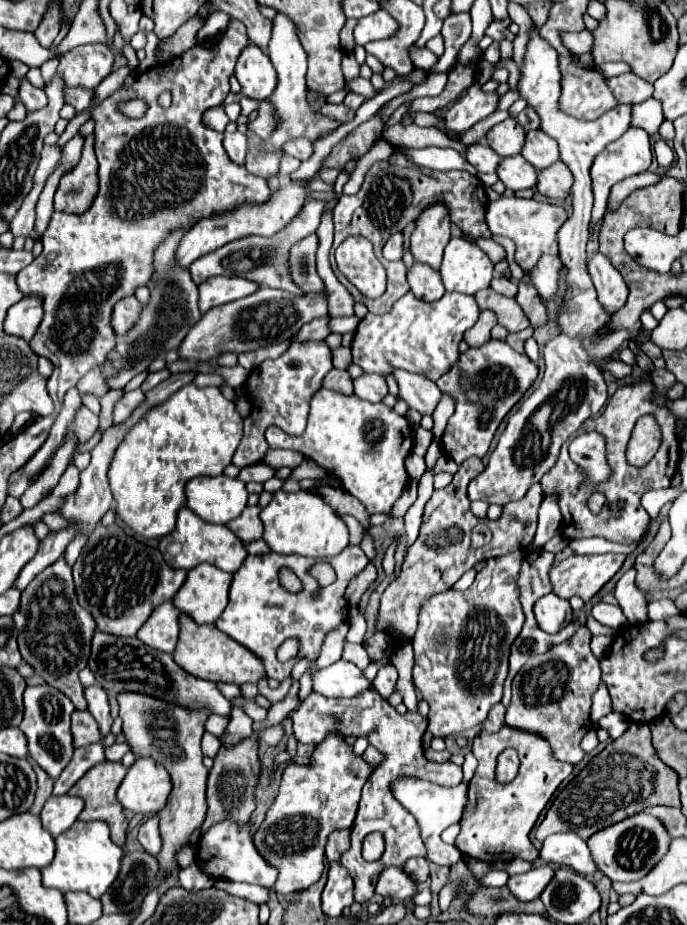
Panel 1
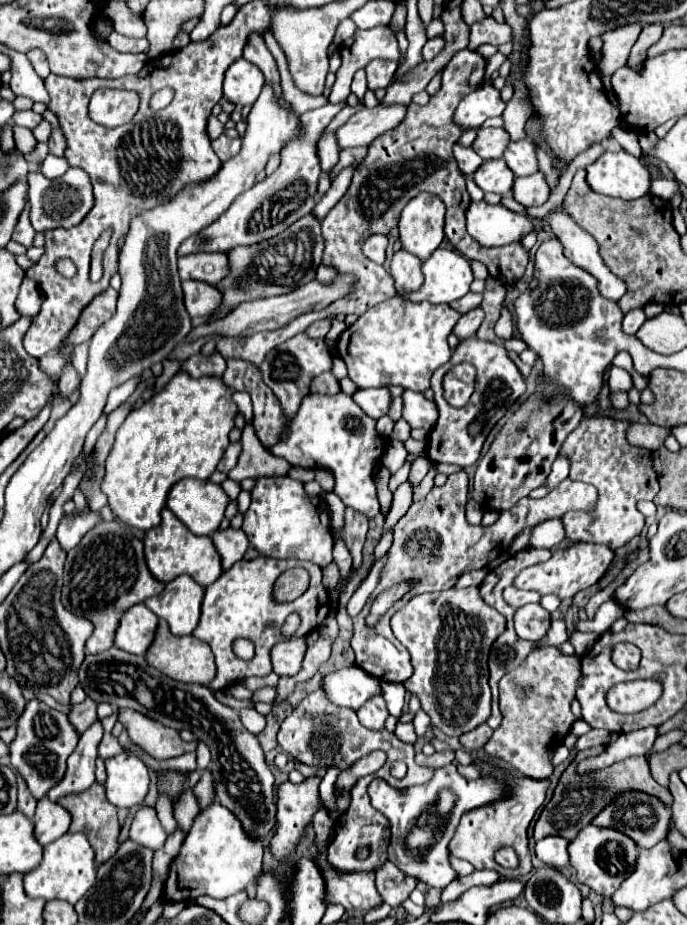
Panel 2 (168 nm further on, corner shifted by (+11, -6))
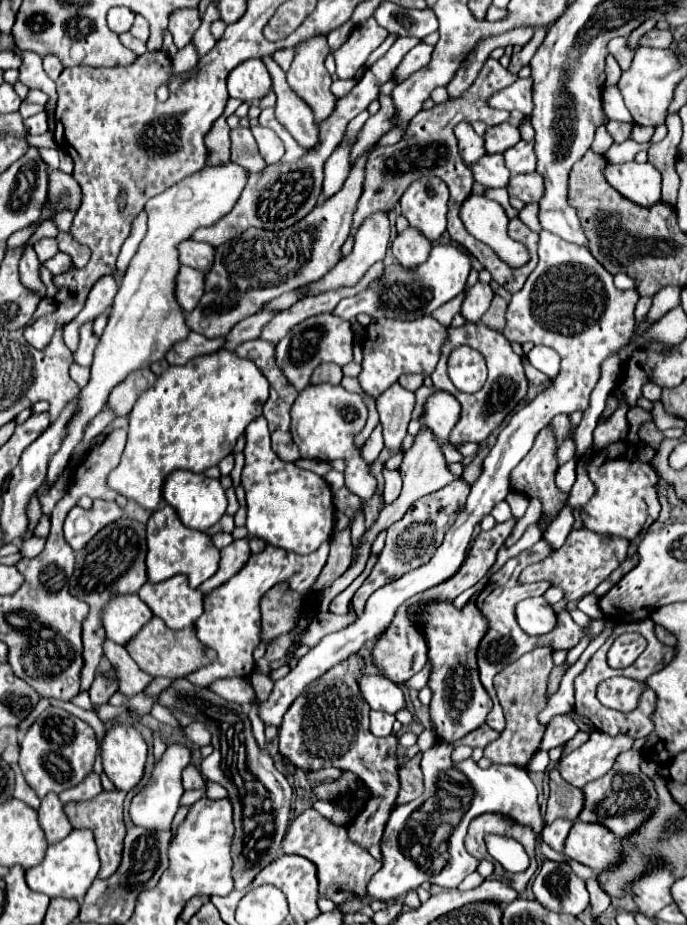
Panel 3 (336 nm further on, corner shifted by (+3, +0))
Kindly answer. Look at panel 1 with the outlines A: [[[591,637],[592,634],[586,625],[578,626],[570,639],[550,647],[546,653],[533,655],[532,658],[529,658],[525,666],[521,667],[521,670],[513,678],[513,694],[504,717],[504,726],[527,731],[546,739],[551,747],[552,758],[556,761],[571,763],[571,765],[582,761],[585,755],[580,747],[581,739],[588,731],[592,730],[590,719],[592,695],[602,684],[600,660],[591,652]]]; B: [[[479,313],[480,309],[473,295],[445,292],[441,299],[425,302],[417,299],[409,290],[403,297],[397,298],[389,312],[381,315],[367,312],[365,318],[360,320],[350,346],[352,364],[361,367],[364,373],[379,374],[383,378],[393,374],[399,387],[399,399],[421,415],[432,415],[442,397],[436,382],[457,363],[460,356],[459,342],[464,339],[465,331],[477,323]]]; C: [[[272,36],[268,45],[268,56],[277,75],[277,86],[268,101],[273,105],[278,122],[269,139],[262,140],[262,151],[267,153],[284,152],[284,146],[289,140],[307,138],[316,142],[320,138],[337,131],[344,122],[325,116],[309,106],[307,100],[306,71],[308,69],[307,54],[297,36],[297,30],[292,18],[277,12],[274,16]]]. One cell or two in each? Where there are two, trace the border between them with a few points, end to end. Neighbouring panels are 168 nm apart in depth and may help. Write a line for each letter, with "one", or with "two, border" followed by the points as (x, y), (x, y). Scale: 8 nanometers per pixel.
A: one
B: two, border (393, 373), (396, 369), (408, 370), (424, 375), (435, 382)
C: one

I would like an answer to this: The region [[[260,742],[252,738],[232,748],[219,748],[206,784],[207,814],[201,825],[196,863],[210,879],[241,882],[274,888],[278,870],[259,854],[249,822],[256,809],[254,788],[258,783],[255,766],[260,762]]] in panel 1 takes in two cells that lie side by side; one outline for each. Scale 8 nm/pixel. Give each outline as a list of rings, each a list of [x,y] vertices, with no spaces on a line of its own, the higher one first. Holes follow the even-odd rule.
[[[252,738],[243,740],[242,743],[232,748],[219,748],[217,756],[214,758],[212,769],[208,770],[208,780],[206,784],[207,814],[201,825],[201,834],[207,832],[219,822],[225,819],[235,819],[238,823],[248,823],[251,814],[256,809],[254,799],[254,788],[258,783],[255,774],[255,766],[260,762],[260,742]]]
[[[225,819],[201,834],[197,844],[196,863],[210,879],[241,882],[274,888],[278,870],[259,854],[254,843],[251,823],[238,823],[235,819]]]

